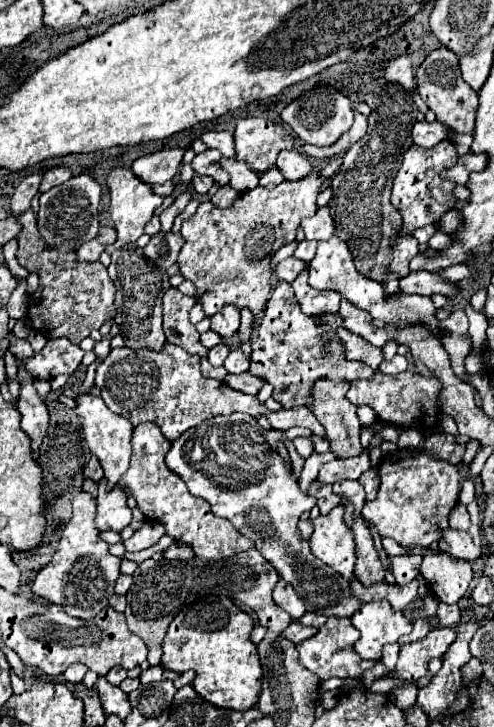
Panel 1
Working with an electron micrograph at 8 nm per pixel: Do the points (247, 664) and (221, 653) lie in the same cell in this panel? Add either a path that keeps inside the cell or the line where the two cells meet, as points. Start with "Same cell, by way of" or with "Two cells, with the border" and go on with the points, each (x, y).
Same cell, by way of (242, 667)

